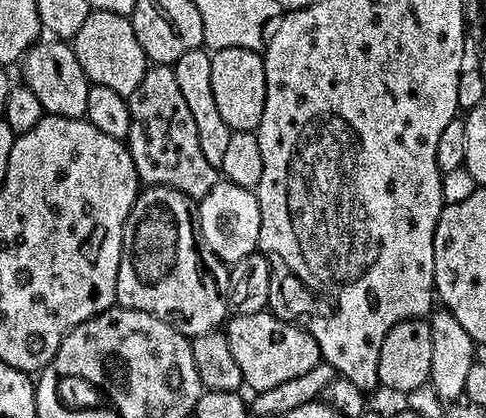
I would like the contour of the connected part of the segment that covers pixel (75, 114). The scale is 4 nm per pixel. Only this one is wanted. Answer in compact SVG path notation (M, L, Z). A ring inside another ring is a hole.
M57 38L39 40L31 45L20 68L24 71L23 82L39 96L47 114L78 120L85 116L91 84L84 75L71 44Z

